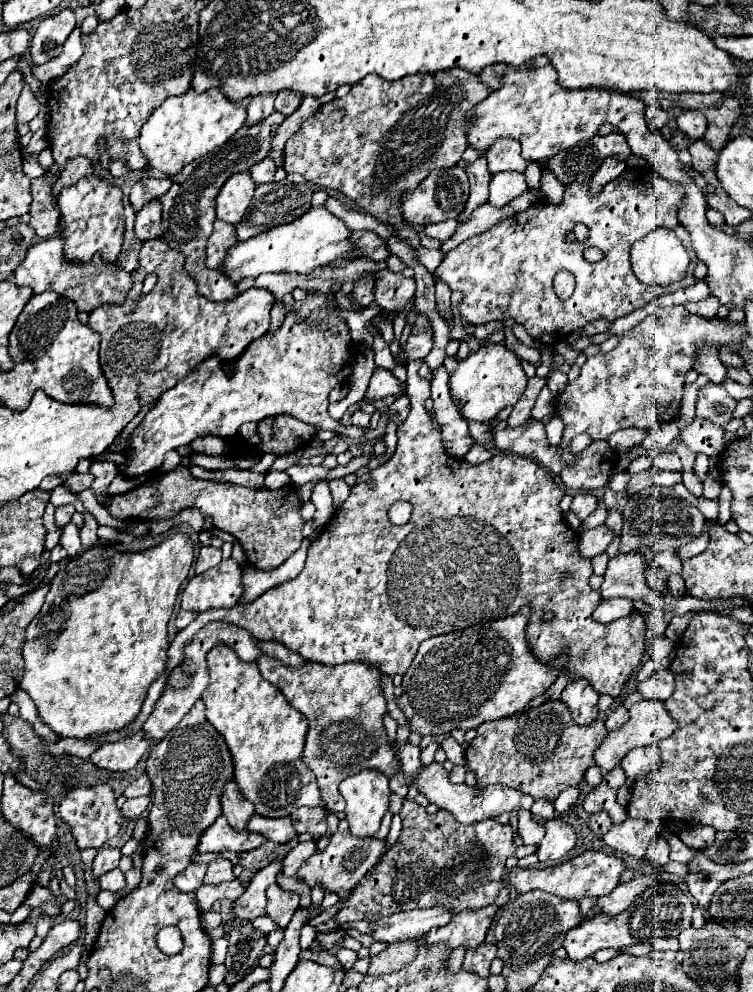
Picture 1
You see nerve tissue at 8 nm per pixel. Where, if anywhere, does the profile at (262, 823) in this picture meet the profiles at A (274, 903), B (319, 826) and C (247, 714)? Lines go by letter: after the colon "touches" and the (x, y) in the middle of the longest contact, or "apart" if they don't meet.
A: apart
B: touches (292, 825)
C: touches (271, 817)

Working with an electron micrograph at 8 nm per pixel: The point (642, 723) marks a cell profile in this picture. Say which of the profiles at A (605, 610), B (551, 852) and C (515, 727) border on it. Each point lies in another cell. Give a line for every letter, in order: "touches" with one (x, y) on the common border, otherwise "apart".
A: apart
B: apart
C: touches (597, 747)

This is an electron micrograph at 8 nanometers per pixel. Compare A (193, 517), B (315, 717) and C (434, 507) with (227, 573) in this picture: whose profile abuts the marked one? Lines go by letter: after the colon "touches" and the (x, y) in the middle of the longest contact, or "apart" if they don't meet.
A: apart
B: apart
C: touches (217, 608)

